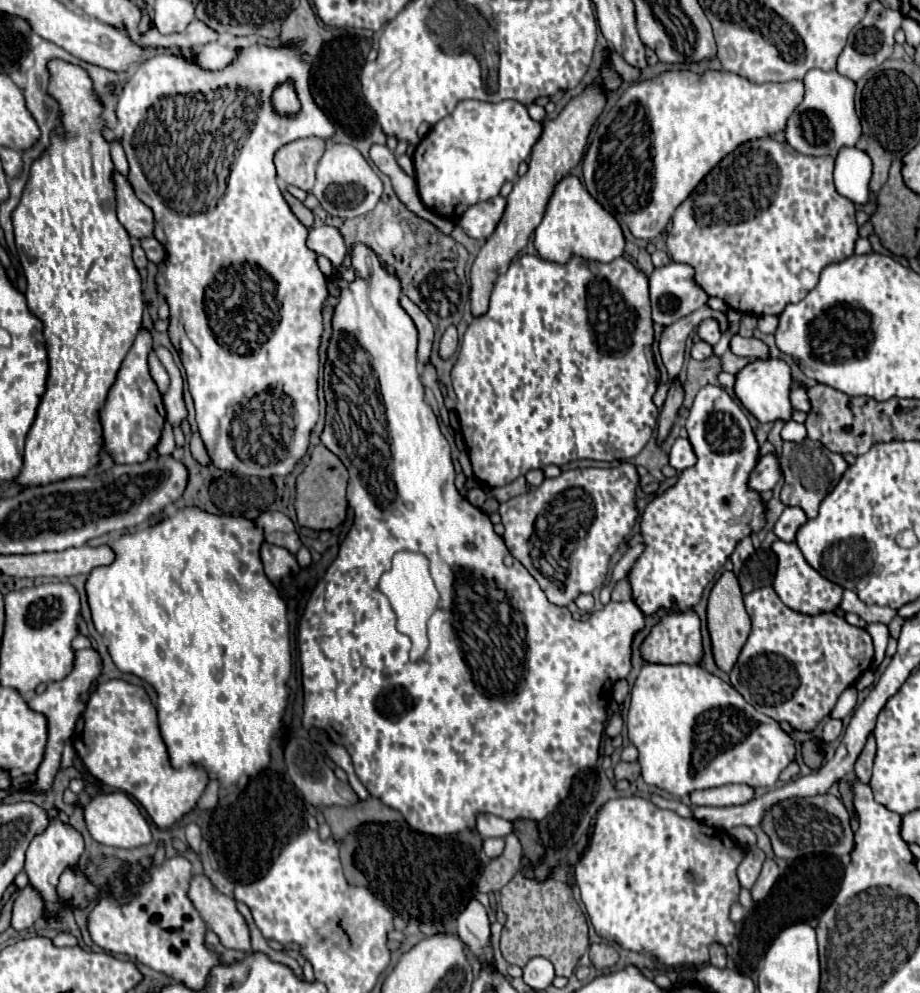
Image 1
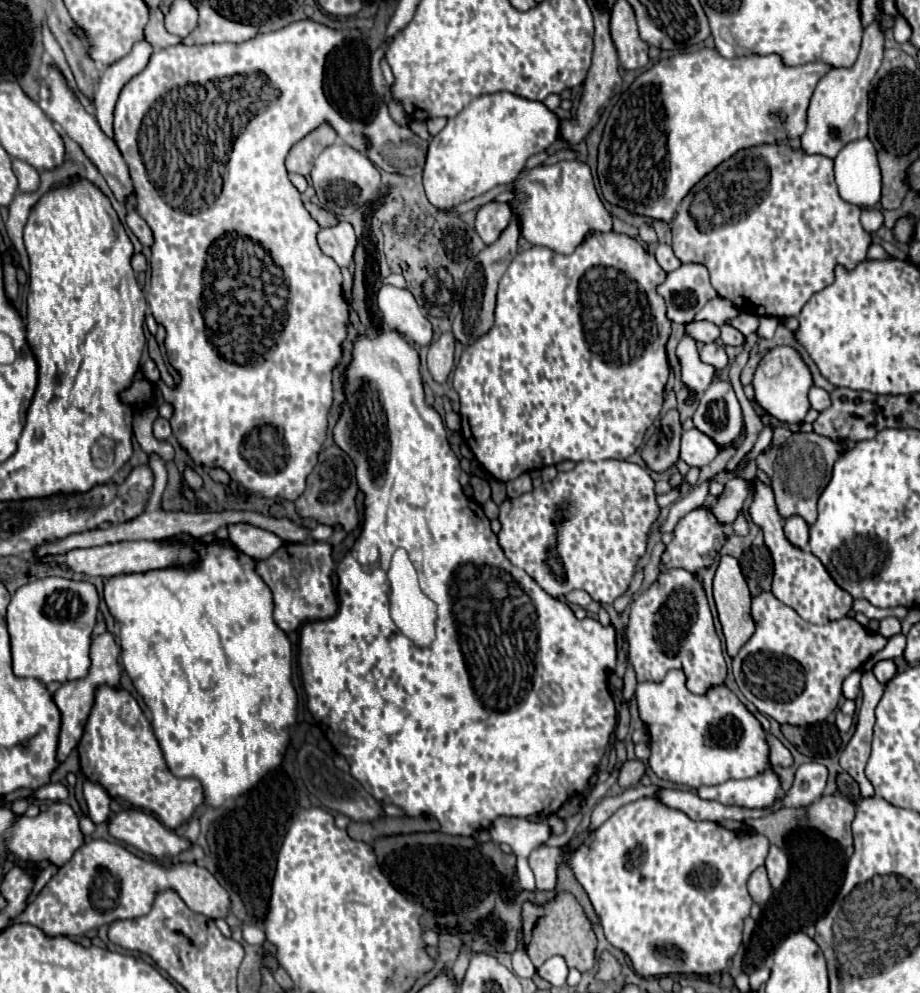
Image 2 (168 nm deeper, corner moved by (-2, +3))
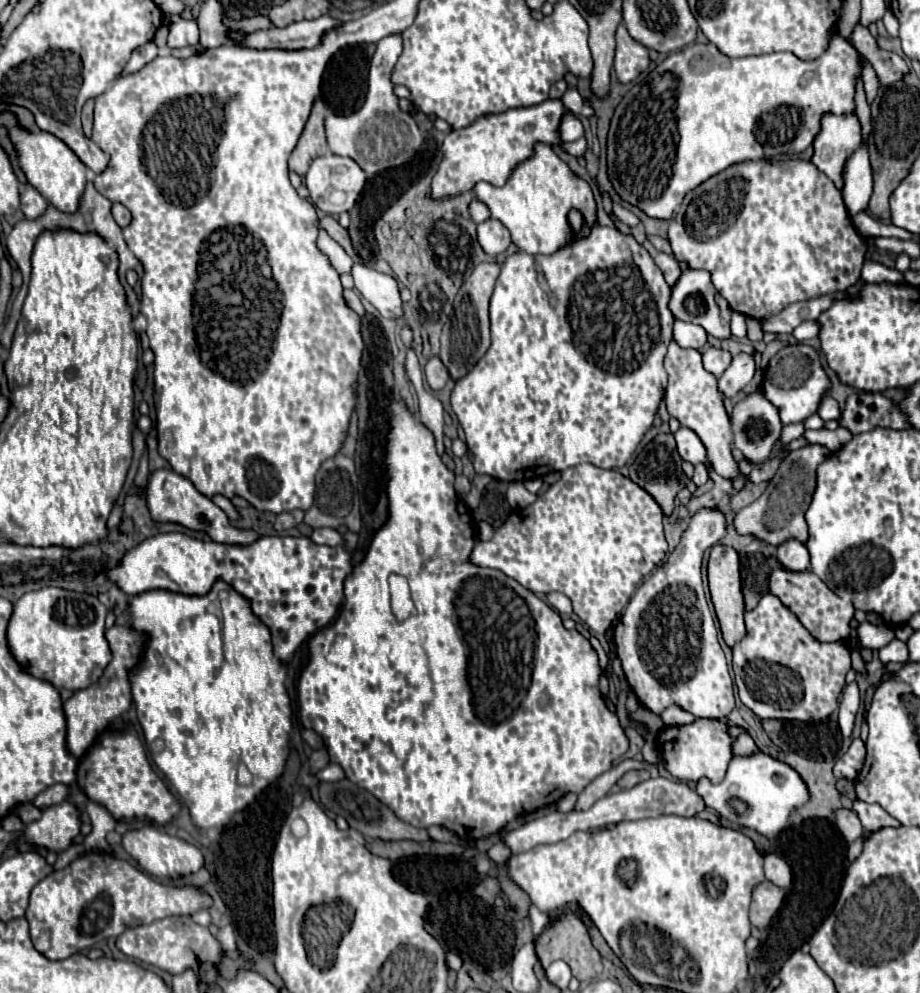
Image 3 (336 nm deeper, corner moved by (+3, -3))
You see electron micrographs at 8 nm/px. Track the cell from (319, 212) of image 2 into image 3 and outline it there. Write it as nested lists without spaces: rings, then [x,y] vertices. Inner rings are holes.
[[[324,216],[324,218],[320,218],[318,220],[318,226],[322,228],[322,230],[326,230],[356,262],[360,262],[360,258],[356,256],[356,252],[354,252],[354,248],[352,248],[352,244],[350,244],[350,238],[348,238],[348,232],[338,224],[338,220],[336,218],[332,218],[332,216]]]

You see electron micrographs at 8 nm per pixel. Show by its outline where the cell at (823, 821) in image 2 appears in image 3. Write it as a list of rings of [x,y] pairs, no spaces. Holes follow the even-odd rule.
[[[840,808],[840,810],[834,812],[834,816],[836,816],[836,828],[840,830],[840,834],[844,836],[846,842],[854,842],[856,838],[862,836],[864,828],[862,828],[862,824],[858,822],[858,816],[852,810]]]

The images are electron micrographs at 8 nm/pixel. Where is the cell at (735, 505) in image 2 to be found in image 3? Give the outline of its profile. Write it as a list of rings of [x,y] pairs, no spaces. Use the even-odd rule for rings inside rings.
[[[700,508],[682,534],[678,548],[670,554],[670,558],[654,570],[654,574],[636,590],[632,600],[628,602],[620,622],[614,630],[614,644],[618,658],[622,660],[622,668],[626,680],[640,704],[652,710],[654,714],[662,714],[670,704],[678,704],[696,718],[726,718],[734,708],[734,692],[732,678],[728,674],[724,652],[716,638],[714,620],[702,590],[700,562],[706,548],[718,544],[726,536],[726,516],[718,508]]]

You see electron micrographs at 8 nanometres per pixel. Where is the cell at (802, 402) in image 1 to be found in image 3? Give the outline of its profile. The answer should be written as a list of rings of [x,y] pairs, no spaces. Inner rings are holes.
[[[832,396],[822,398],[822,402],[820,402],[820,406],[818,406],[818,416],[820,416],[822,420],[836,420],[836,418],[840,416],[840,406],[838,406],[838,402],[836,402]]]

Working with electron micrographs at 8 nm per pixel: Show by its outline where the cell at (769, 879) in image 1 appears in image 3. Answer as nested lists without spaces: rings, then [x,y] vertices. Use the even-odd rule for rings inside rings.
[[[768,854],[764,858],[764,874],[766,874],[766,880],[770,880],[780,888],[788,888],[792,882],[790,866],[776,854]]]

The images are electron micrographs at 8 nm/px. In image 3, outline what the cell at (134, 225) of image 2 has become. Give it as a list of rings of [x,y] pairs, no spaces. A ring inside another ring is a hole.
[[[114,204],[112,206],[112,214],[114,214],[114,220],[120,228],[126,228],[130,222],[132,222],[132,214],[128,212],[128,208],[124,208],[122,204]]]

